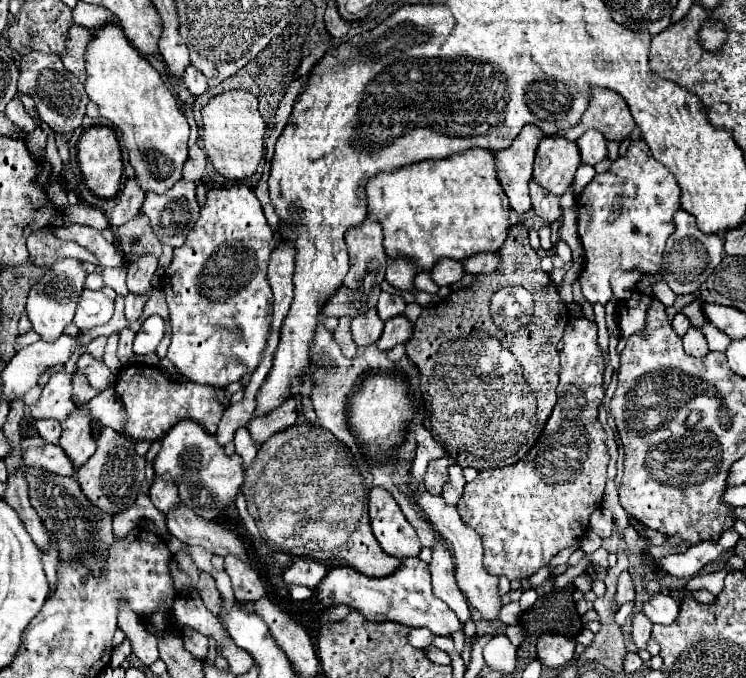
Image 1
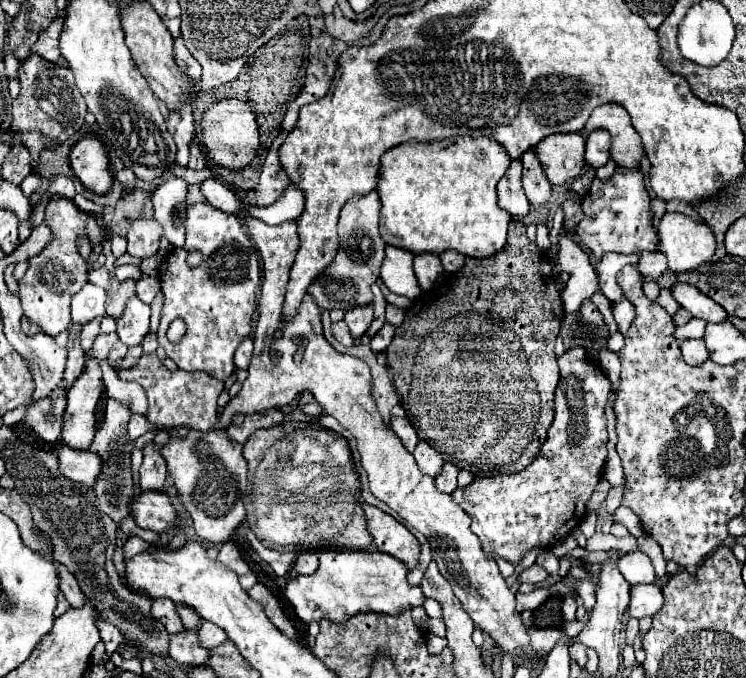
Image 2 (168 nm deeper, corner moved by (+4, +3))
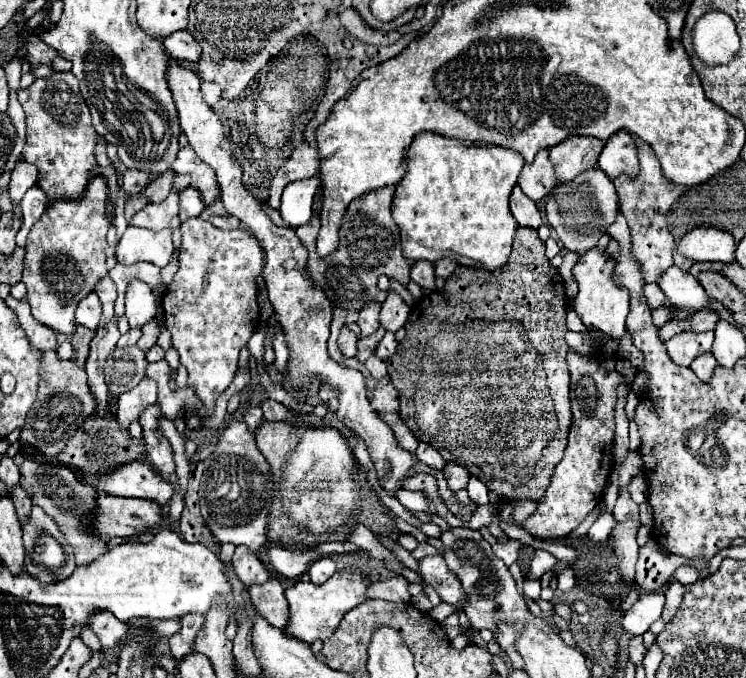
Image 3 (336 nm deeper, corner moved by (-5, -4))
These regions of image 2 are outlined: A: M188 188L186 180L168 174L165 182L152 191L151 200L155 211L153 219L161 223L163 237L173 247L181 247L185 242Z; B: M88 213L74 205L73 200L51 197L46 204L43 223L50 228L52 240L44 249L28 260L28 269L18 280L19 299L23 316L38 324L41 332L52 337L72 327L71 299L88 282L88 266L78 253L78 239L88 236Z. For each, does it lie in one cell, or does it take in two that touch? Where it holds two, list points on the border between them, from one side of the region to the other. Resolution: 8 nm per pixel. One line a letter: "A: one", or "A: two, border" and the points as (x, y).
A: one
B: one

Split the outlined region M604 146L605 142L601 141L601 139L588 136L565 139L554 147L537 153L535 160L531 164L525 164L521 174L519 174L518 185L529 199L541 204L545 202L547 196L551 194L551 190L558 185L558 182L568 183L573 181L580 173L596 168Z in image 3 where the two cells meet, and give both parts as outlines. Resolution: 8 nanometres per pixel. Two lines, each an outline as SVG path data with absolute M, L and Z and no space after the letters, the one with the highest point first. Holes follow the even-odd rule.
M576 136L548 149L558 182L568 183L580 173L596 168L604 146L601 139Z
M548 150L537 153L531 164L525 164L519 174L518 185L523 193L536 203L545 202L551 190L558 185L553 164L551 164Z

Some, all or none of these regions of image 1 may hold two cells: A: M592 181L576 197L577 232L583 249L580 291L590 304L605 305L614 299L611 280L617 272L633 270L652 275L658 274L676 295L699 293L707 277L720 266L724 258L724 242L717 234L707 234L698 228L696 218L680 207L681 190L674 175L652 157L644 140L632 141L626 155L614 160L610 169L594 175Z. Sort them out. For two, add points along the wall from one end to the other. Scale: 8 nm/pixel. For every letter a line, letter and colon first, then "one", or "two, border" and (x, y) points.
A: two, border (680, 209), (673, 215), (675, 229), (664, 243), (657, 273)

